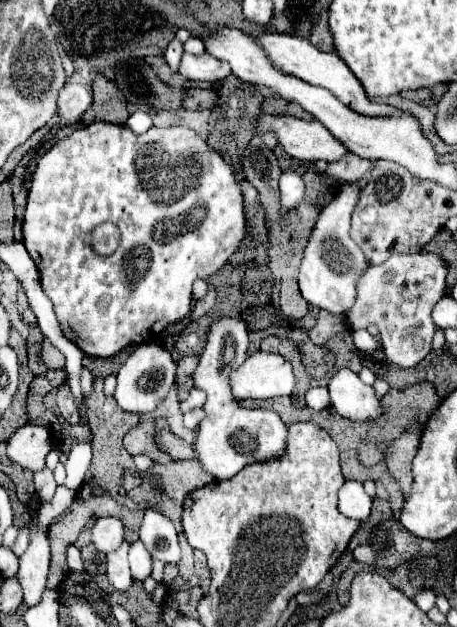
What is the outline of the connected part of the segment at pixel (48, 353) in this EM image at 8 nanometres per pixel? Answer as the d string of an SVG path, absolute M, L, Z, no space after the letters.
M48 339L42 341L42 359L48 369L64 369L66 365L66 357Z

